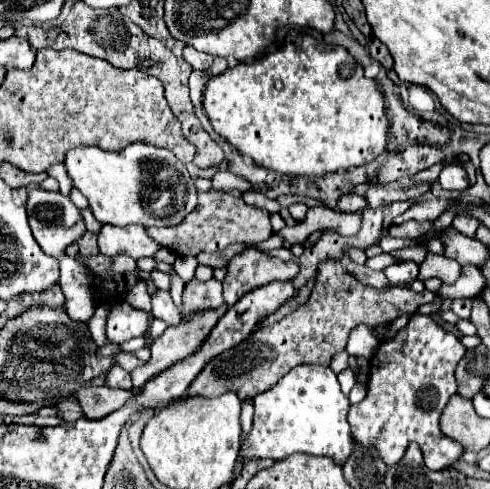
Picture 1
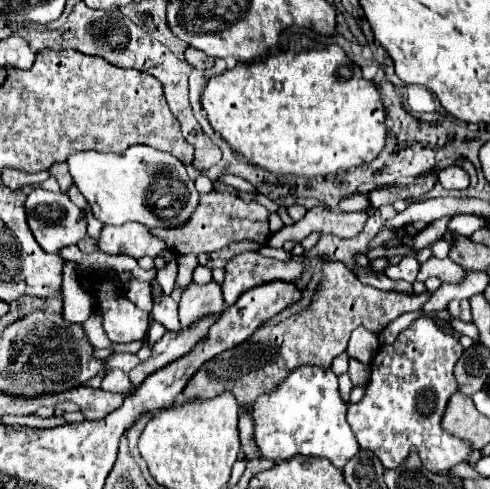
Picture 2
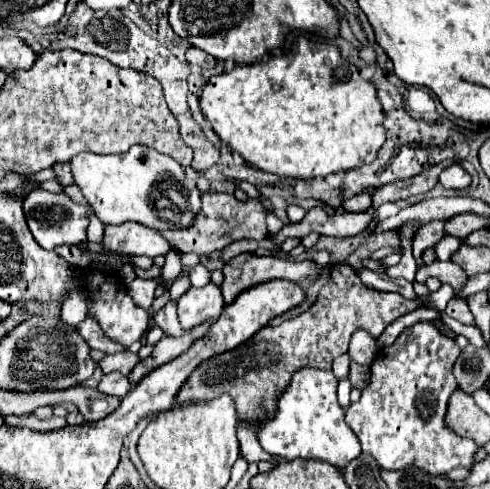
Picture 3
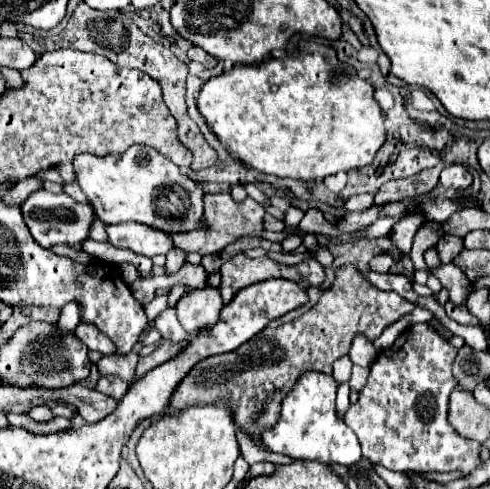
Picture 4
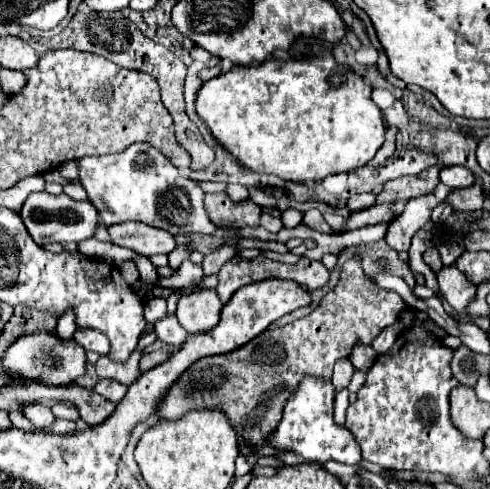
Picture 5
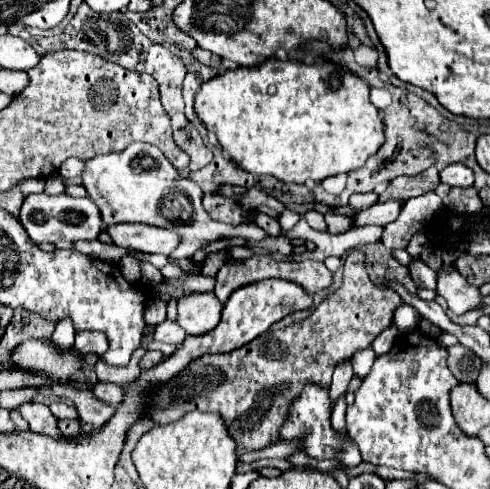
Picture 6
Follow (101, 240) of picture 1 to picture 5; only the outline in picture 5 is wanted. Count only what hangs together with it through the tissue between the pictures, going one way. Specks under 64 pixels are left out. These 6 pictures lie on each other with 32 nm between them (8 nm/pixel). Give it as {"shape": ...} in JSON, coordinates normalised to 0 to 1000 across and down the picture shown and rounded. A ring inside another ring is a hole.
{"shape":[[[286,454],[233,458],[220,462],[220,479],[237,503],[265,507],[273,515],[294,515],[294,524],[310,519],[347,519],[359,507],[359,483],[331,466],[310,466]]]}

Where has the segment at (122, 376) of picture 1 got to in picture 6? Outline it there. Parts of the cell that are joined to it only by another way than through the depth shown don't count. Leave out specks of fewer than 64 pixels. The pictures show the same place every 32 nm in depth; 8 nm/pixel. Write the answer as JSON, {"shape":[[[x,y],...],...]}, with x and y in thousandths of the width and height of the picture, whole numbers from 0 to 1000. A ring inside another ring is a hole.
{"shape":[[[200,781],[200,785],[188,793],[188,806],[192,806],[204,822],[212,822],[212,826],[220,826],[220,830],[233,830],[233,834],[241,834],[245,822],[253,818],[249,793],[245,793],[241,785],[220,785],[220,781]]]}

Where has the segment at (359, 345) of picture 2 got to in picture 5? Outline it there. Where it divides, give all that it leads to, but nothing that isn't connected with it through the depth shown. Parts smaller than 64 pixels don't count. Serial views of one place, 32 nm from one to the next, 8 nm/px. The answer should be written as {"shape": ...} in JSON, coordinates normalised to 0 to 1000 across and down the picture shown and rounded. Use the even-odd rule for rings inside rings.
{"shape":[[[727,708],[714,728],[714,740],[735,761],[751,761],[751,753],[763,744],[763,736],[767,736],[767,720],[759,708]]]}

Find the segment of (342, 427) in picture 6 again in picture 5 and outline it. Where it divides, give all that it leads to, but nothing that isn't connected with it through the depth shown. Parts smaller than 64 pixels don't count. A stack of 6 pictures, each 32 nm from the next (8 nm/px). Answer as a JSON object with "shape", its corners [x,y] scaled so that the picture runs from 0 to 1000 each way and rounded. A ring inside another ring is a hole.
{"shape":[[[702,793],[686,818],[682,818],[682,863],[690,871],[702,871],[702,847],[706,847],[706,834],[710,834],[710,798]]]}

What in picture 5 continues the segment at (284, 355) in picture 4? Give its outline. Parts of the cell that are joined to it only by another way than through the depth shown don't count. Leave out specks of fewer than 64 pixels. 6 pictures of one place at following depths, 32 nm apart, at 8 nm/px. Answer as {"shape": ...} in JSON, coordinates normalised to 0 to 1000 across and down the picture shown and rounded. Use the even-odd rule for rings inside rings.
{"shape":[[[735,524],[706,532],[698,548],[690,585],[673,593],[624,650],[567,675],[543,675],[465,724],[400,736],[335,806],[318,838],[322,855],[359,859],[396,834],[449,834],[486,896],[510,916],[539,912],[571,867],[584,818],[620,773],[645,769],[673,777],[686,736],[710,732],[727,703],[755,703],[788,667],[804,663],[812,638],[829,630],[808,597],[771,589],[743,560]]]}

